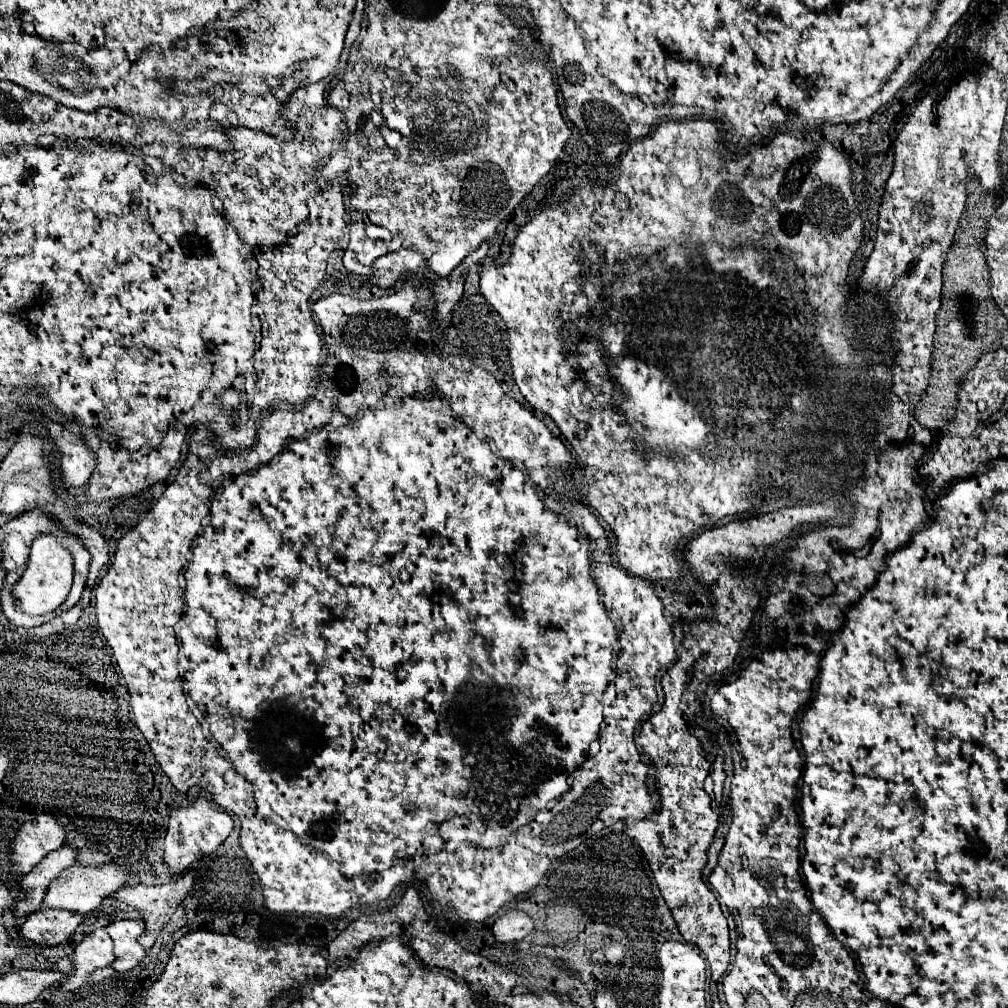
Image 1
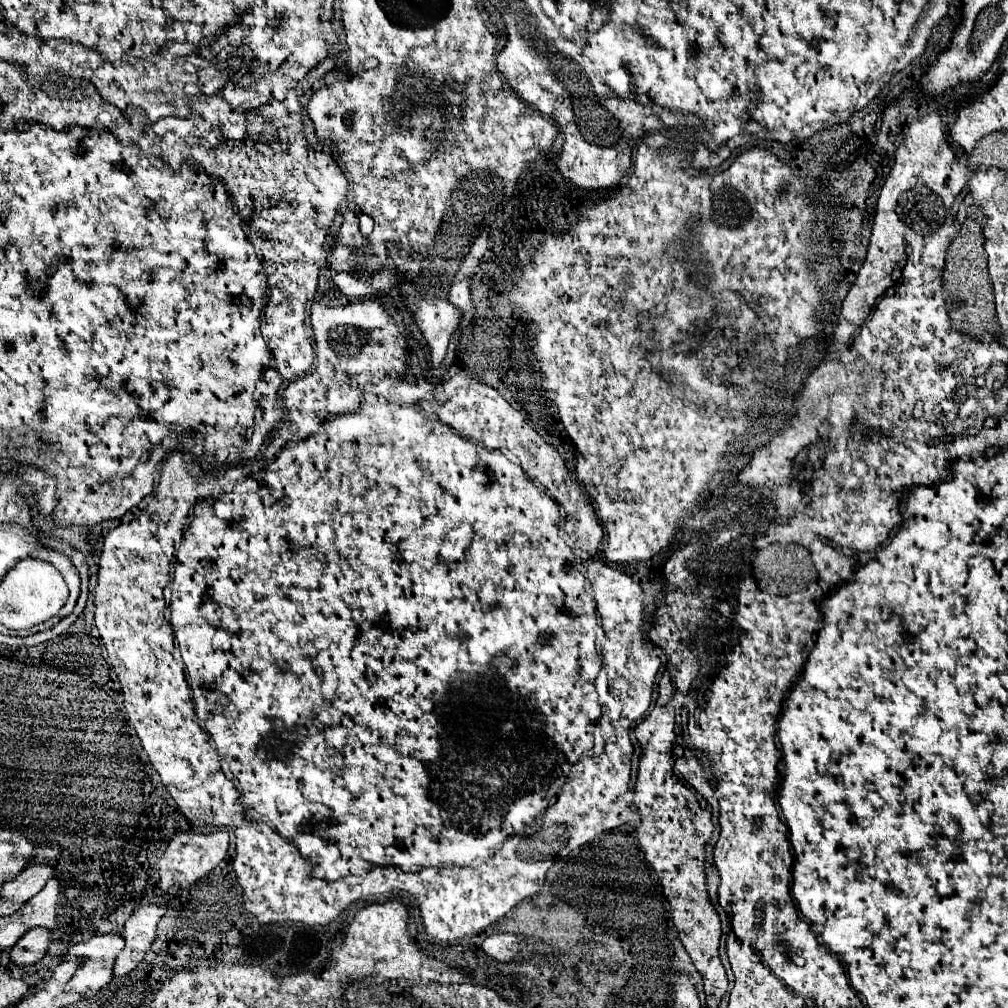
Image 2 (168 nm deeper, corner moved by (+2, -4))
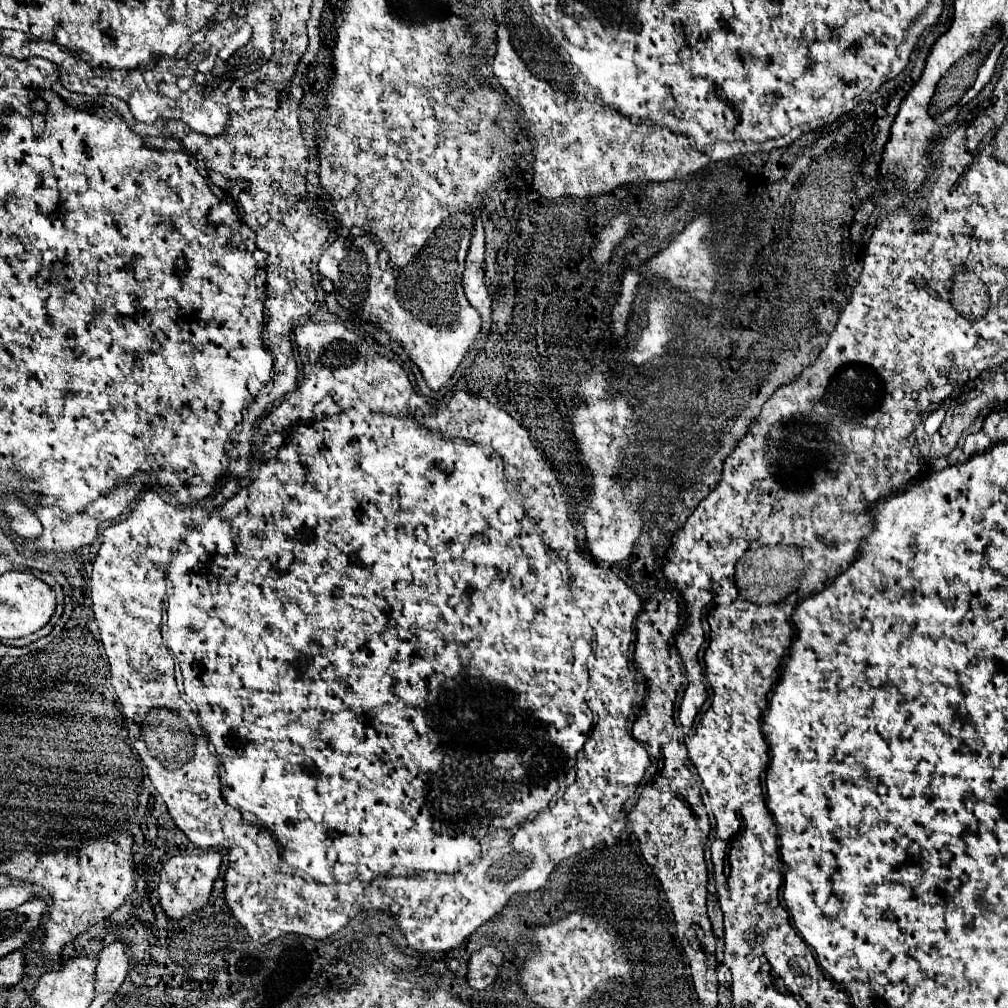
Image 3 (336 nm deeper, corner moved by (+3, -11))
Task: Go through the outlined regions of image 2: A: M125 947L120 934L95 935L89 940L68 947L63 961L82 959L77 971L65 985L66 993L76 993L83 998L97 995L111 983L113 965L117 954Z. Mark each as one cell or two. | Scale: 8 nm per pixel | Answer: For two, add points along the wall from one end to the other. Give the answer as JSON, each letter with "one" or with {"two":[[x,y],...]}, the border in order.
{"A":"one"}

